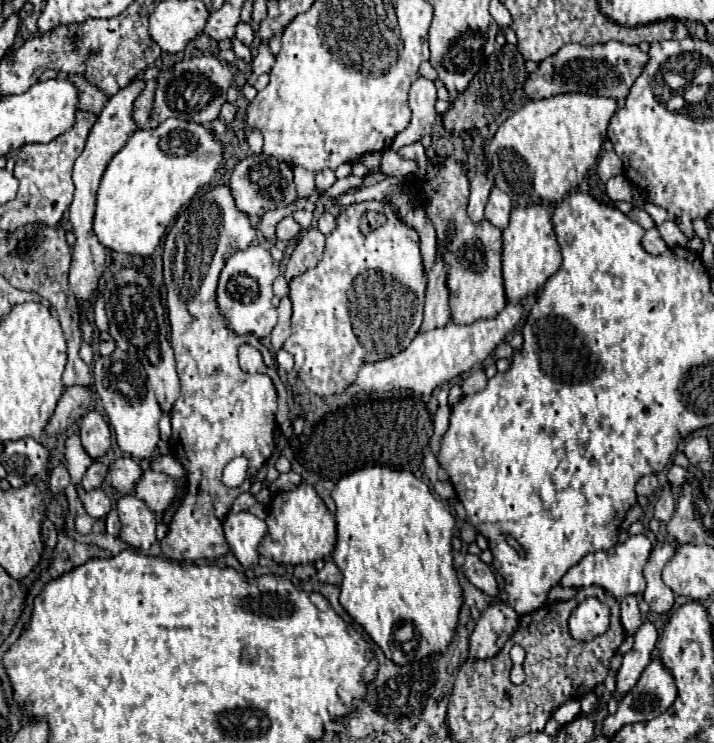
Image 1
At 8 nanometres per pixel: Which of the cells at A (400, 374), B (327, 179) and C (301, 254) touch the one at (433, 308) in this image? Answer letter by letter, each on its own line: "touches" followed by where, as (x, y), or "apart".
A: touches (435, 328)
B: apart
C: apart

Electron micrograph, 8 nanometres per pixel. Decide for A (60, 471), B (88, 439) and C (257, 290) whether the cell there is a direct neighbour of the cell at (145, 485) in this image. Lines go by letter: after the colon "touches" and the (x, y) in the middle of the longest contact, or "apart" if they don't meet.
A: apart
B: apart
C: apart

